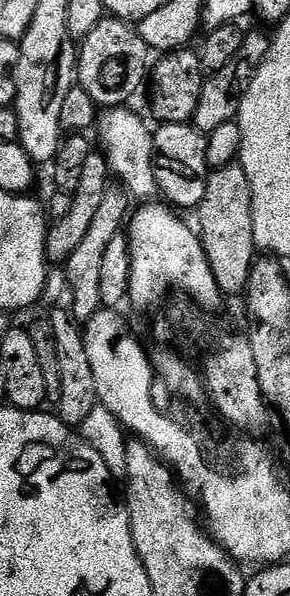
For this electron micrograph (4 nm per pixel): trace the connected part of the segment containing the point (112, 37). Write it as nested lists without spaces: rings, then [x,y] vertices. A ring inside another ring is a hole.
[[[106,18],[98,22],[98,26],[94,26],[94,30],[90,30],[90,34],[86,34],[84,40],[79,41],[78,55],[74,60],[74,76],[78,81],[78,87],[86,90],[86,94],[90,94],[90,98],[96,105],[103,106],[105,109],[119,108],[127,105],[128,99],[139,88],[141,91],[146,80],[146,73],[150,68],[148,56],[150,57],[150,49],[142,42],[139,31],[129,21]]]

